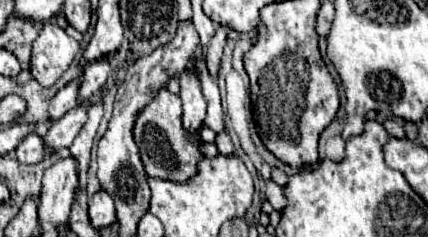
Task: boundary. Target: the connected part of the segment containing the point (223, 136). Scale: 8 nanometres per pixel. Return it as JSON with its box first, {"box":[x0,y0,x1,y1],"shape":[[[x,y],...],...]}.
{"box":[215,130,233,154],"shape":[[[227,130],[217,134],[217,138],[215,138],[215,146],[217,146],[217,150],[219,150],[221,154],[231,154],[231,152],[233,152],[233,142],[231,142]]]}

